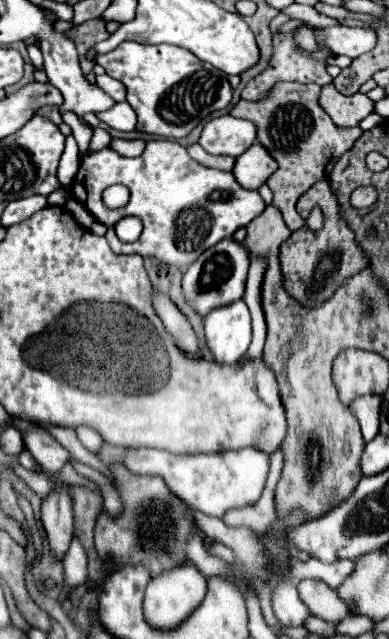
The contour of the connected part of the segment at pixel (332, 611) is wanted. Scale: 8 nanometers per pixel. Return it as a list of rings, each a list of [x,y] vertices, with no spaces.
[[[301,580],[297,584],[297,590],[299,590],[303,604],[309,608],[309,612],[313,616],[323,618],[325,622],[339,622],[345,616],[349,616],[345,602],[325,582],[321,582],[321,580]]]

